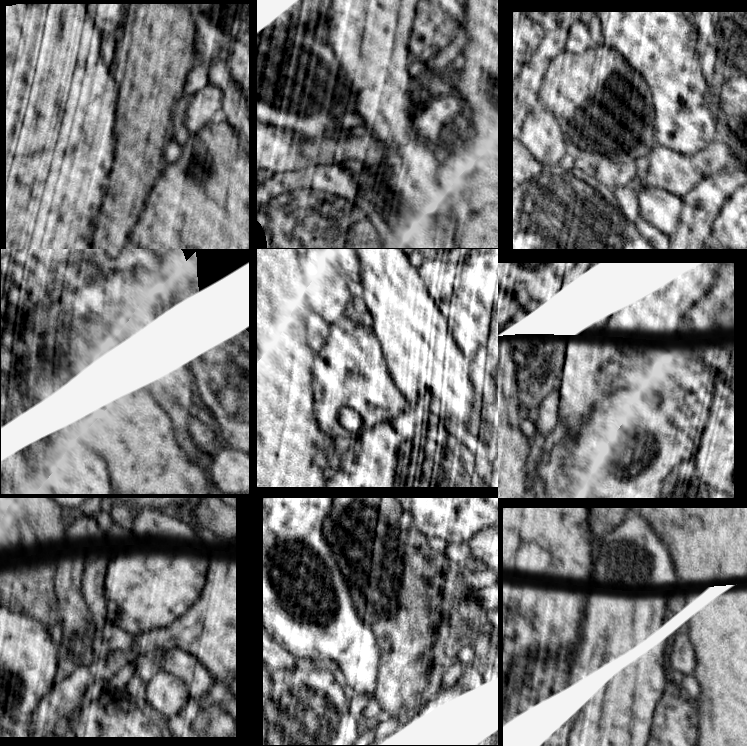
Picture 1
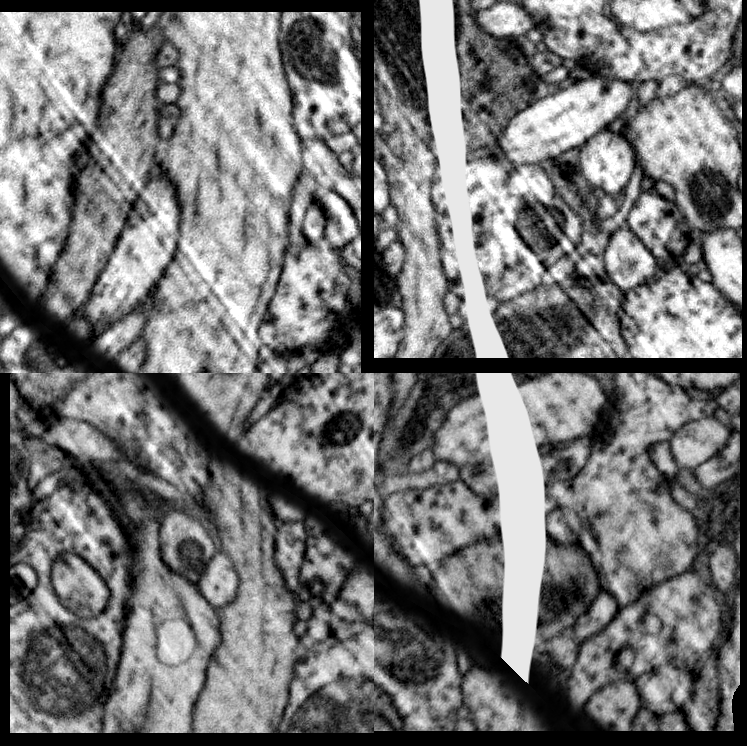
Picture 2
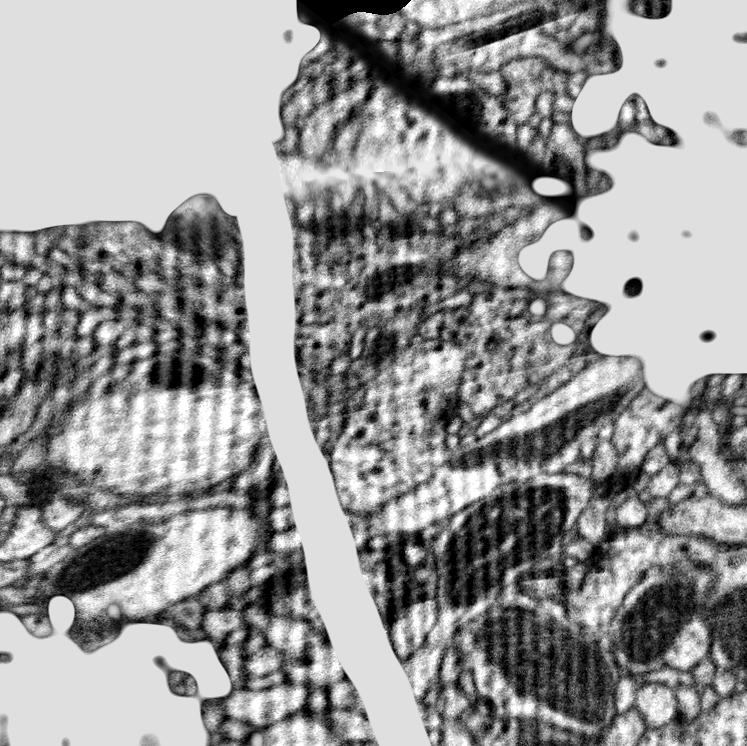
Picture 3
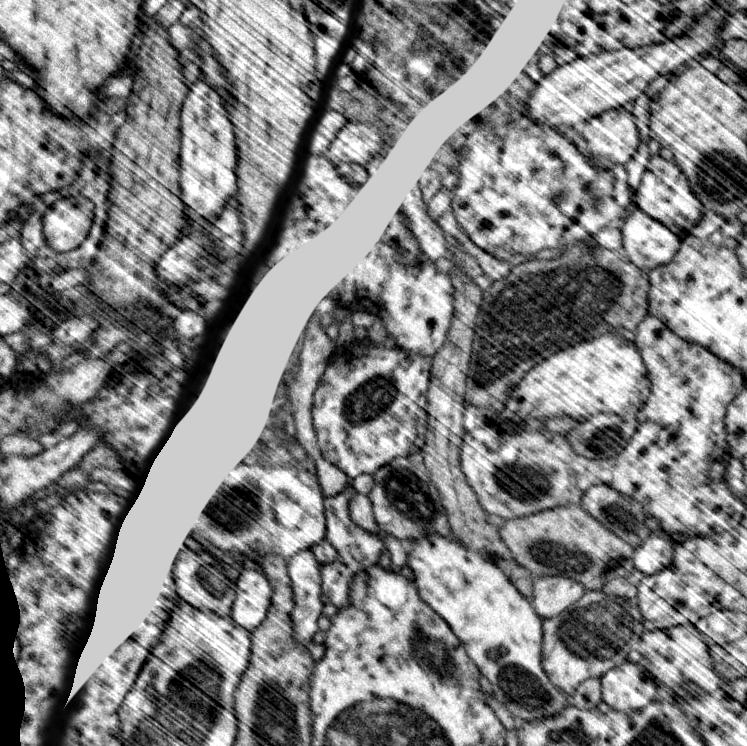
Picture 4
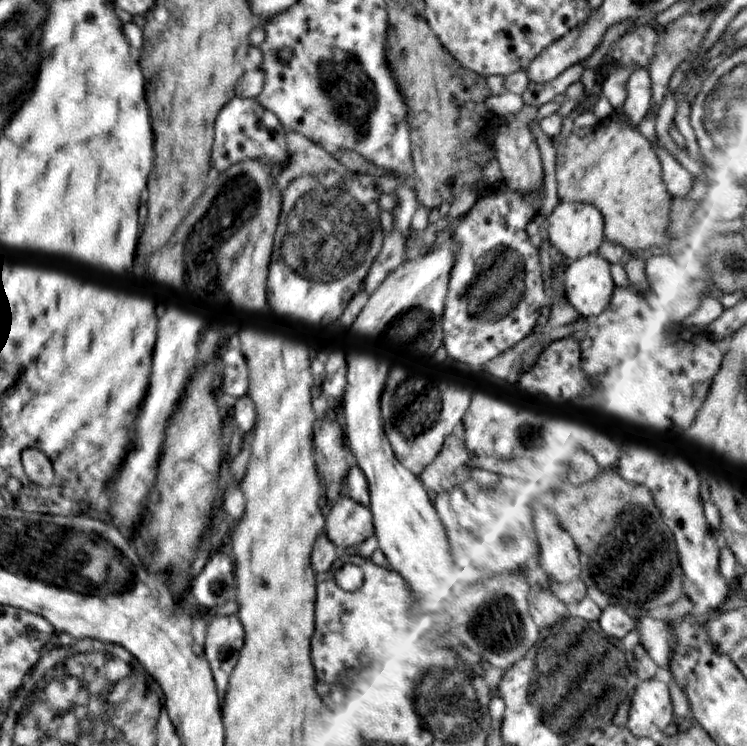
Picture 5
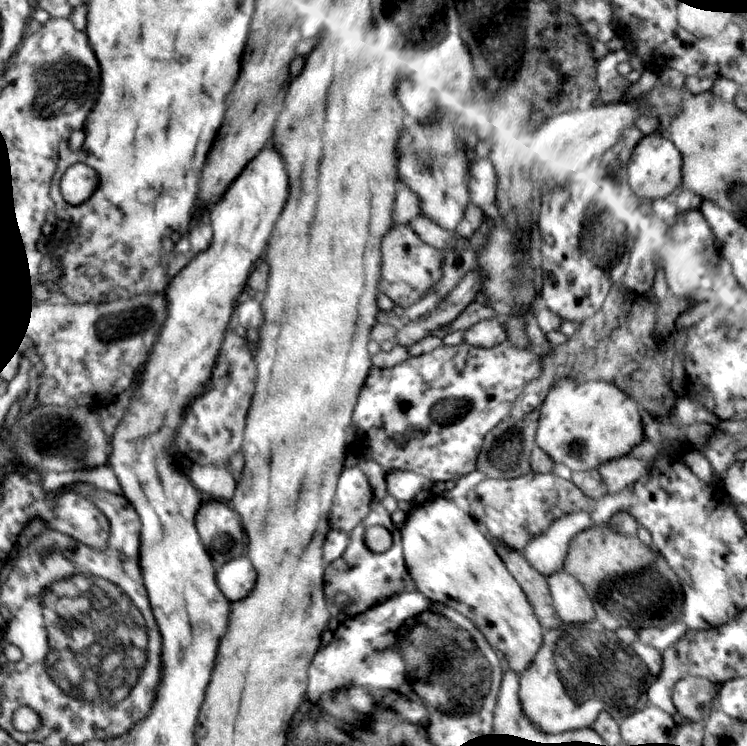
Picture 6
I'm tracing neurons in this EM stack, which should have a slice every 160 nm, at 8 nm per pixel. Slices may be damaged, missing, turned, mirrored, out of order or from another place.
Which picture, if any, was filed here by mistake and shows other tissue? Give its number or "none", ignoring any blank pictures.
3

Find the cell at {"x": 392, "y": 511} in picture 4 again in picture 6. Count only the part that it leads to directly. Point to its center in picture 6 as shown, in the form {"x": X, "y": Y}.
{"x": 407, "y": 486}

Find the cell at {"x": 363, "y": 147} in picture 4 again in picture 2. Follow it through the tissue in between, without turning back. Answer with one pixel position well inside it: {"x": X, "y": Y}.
{"x": 342, "y": 228}

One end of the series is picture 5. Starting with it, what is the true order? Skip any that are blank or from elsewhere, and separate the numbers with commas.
5, 1, 6, 2, 4

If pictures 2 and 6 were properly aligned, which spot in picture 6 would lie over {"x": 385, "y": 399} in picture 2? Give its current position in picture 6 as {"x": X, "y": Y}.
{"x": 490, "y": 395}

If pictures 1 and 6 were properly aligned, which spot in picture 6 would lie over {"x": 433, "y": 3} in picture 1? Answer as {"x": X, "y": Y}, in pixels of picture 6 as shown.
{"x": 237, "y": 407}

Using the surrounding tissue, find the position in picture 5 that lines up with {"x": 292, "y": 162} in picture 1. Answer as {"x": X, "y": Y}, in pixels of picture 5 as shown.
{"x": 73, "y": 639}

